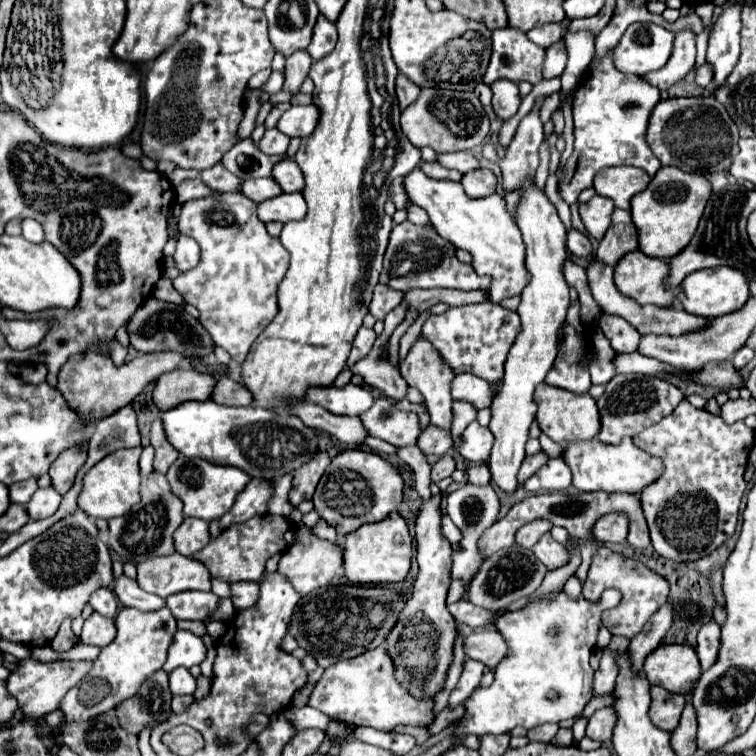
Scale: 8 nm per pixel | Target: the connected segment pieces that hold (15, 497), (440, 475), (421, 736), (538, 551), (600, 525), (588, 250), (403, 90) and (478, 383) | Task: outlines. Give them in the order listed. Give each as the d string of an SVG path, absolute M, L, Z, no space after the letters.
M30 477L28 481L20 481L16 485L10 485L10 497L12 497L12 503L22 503L26 505L30 501L30 497L36 493L38 489L38 477Z
M448 453L442 455L442 457L434 463L434 467L432 467L432 481L436 483L436 481L440 481L440 479L444 479L444 477L450 477L454 469L456 469L454 457L448 455Z
M398 725L398 729L394 729L394 733L408 733L412 735L418 743L424 743L428 739L428 731L424 727L412 727L412 725Z
M544 533L544 535L540 537L540 541L532 547L532 551L534 551L534 555L536 555L550 571L554 571L556 567L566 565L566 561L568 561L568 551L566 551L566 547L560 545L550 533Z
M610 513L598 519L592 527L592 539L596 543L622 543L628 535L628 519L622 513Z
M576 229L568 231L568 249L570 249L570 253L574 253L578 257L590 257L592 255L592 245L590 245L588 237Z
M400 73L396 77L396 95L398 95L398 101L400 101L400 109L406 109L420 95L420 87Z
M458 373L452 381L452 397L470 401L474 407L490 407L492 391L488 381L472 375L472 373Z

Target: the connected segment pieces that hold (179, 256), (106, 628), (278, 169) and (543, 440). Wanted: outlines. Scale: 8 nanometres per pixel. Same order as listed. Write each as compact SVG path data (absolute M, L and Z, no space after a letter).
M180 235L174 259L176 259L176 267L180 271L190 271L192 267L196 267L200 263L200 245L192 237Z
M92 613L84 621L84 629L80 633L80 643L84 645L96 645L96 647L106 647L114 641L116 637L116 627L112 625L114 619L100 617L98 613Z
M294 159L278 161L272 169L272 177L282 187L282 191L288 191L288 193L302 191L302 187L304 187L304 177Z
M540 433L540 445L542 445L542 449L550 455L550 457L558 457L558 455L562 455L562 445L558 445L556 441L552 441L548 435L544 435L544 433Z

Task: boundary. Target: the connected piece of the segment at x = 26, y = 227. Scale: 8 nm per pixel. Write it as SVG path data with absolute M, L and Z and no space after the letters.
M24 219L22 223L22 237L32 241L32 243L42 243L44 241L44 229L38 221L32 219Z

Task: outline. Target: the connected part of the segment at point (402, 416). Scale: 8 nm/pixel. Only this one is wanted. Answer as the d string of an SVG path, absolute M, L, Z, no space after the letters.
M378 397L366 413L360 413L360 421L368 435L384 439L394 447L414 445L422 433L418 415L396 409L396 403L388 397Z

